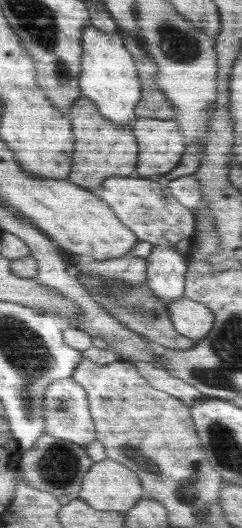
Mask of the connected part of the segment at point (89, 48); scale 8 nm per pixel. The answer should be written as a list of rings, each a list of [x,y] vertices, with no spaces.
[[[91,21],[87,22],[81,34],[82,64],[80,64],[80,91],[86,98],[96,103],[98,112],[106,120],[118,126],[130,126],[138,117],[134,109],[142,98],[142,85],[132,55],[124,49],[123,37],[116,33],[101,31]]]

